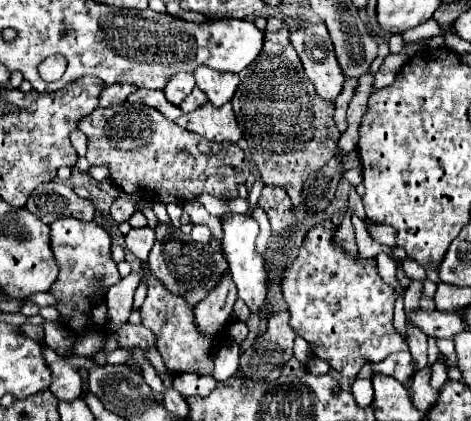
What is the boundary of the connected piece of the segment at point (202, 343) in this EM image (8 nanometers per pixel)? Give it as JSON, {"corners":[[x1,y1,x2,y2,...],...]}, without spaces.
{"corners":[[144,272,142,280,148,284,148,294,144,300,144,306,140,310,142,324,154,332,156,336,156,348,166,364,168,370,174,372,202,372,202,374,212,374,214,362,210,360,212,348,214,348,214,338,202,336,194,324,194,308,186,304,180,296,172,296,152,274]]}

